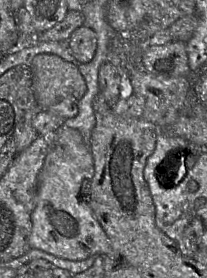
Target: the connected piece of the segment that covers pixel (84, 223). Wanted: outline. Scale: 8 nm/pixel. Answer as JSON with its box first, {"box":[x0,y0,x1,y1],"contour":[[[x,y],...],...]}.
{"box":[28,124,110,261],"contour":[[[63,124],[55,132],[56,141],[38,175],[37,203],[31,213],[28,244],[32,249],[40,249],[71,261],[104,256],[110,250],[110,241],[89,204],[94,176],[91,146],[85,144],[77,129]]]}

